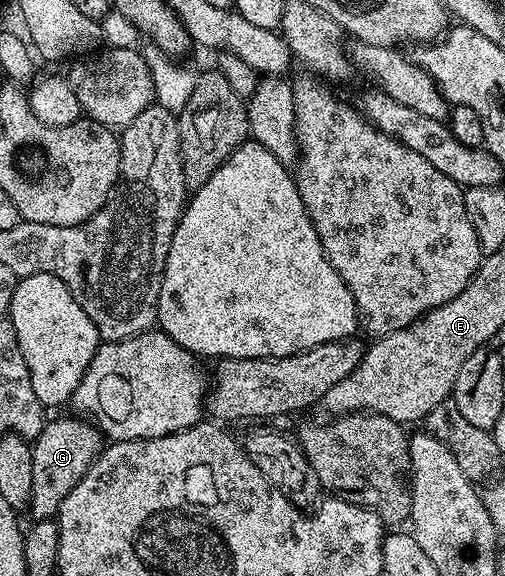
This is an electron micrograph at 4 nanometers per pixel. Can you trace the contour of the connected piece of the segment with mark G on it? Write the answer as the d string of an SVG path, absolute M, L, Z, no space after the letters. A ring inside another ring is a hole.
M82 417L74 419L51 418L46 428L32 441L32 497L30 498L29 514L34 514L35 520L54 519L61 512L64 504L69 500L70 490L88 473L94 464L95 457L104 447L104 436L93 422Z

